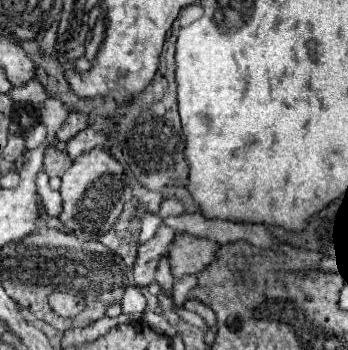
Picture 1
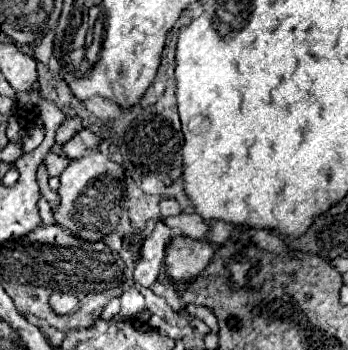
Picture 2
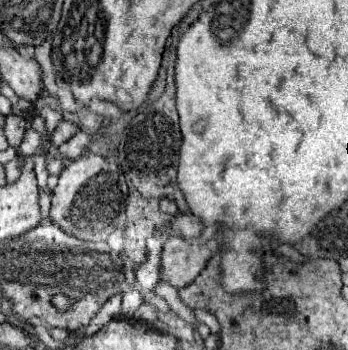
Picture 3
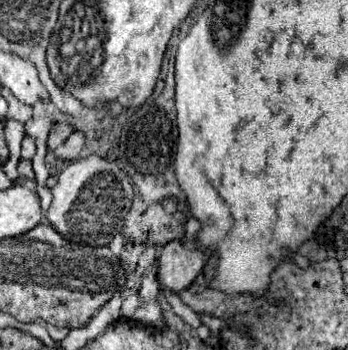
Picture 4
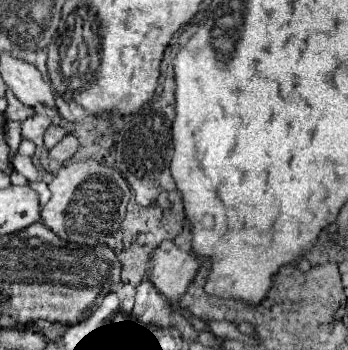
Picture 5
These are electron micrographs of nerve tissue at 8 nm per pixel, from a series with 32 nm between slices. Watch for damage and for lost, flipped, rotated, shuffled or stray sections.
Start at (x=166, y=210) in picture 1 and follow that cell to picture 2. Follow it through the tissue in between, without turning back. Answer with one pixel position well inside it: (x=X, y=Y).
(x=169, y=207)

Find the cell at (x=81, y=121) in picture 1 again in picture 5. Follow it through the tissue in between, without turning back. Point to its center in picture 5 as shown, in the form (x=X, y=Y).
(x=54, y=135)

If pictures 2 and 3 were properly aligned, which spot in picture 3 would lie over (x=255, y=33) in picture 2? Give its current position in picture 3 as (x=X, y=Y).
(x=255, y=33)

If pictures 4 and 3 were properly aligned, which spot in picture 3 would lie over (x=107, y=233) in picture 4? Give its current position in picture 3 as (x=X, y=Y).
(x=105, y=229)

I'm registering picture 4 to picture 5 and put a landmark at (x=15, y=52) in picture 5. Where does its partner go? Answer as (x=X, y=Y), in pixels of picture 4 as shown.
(x=11, y=51)

